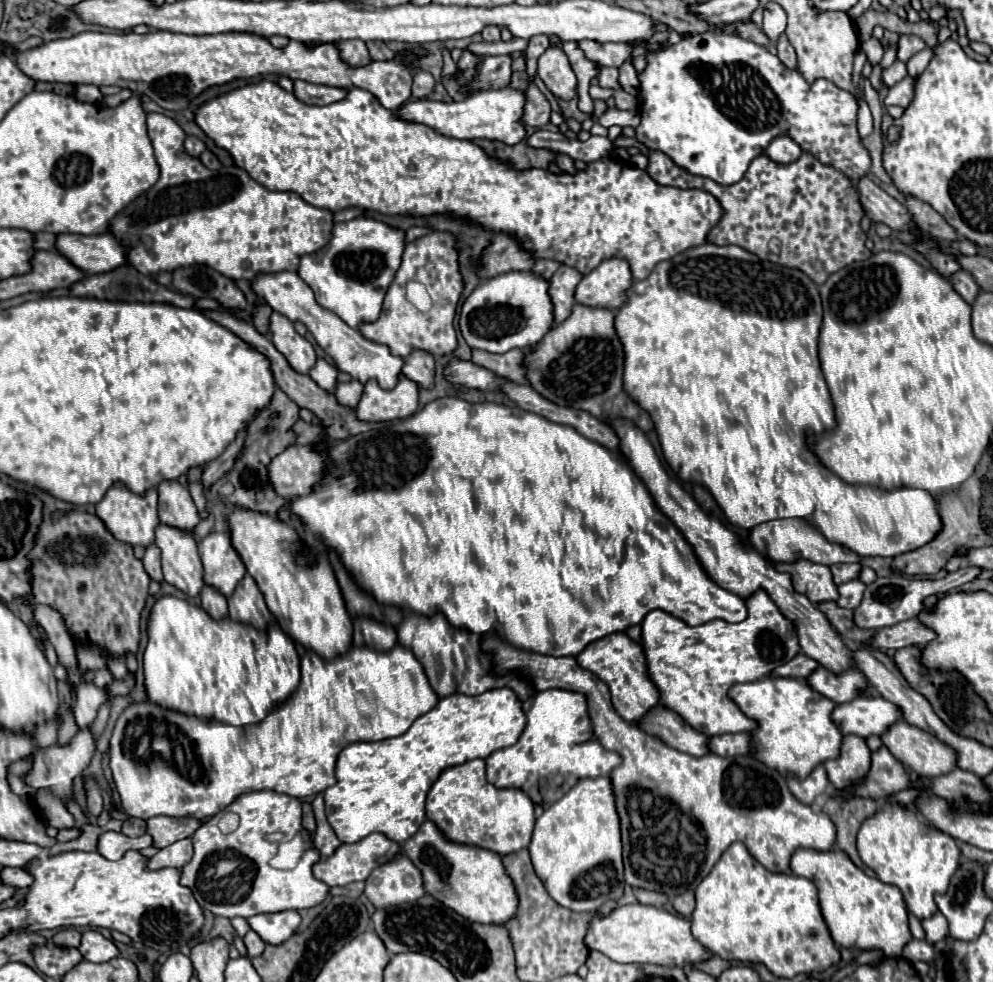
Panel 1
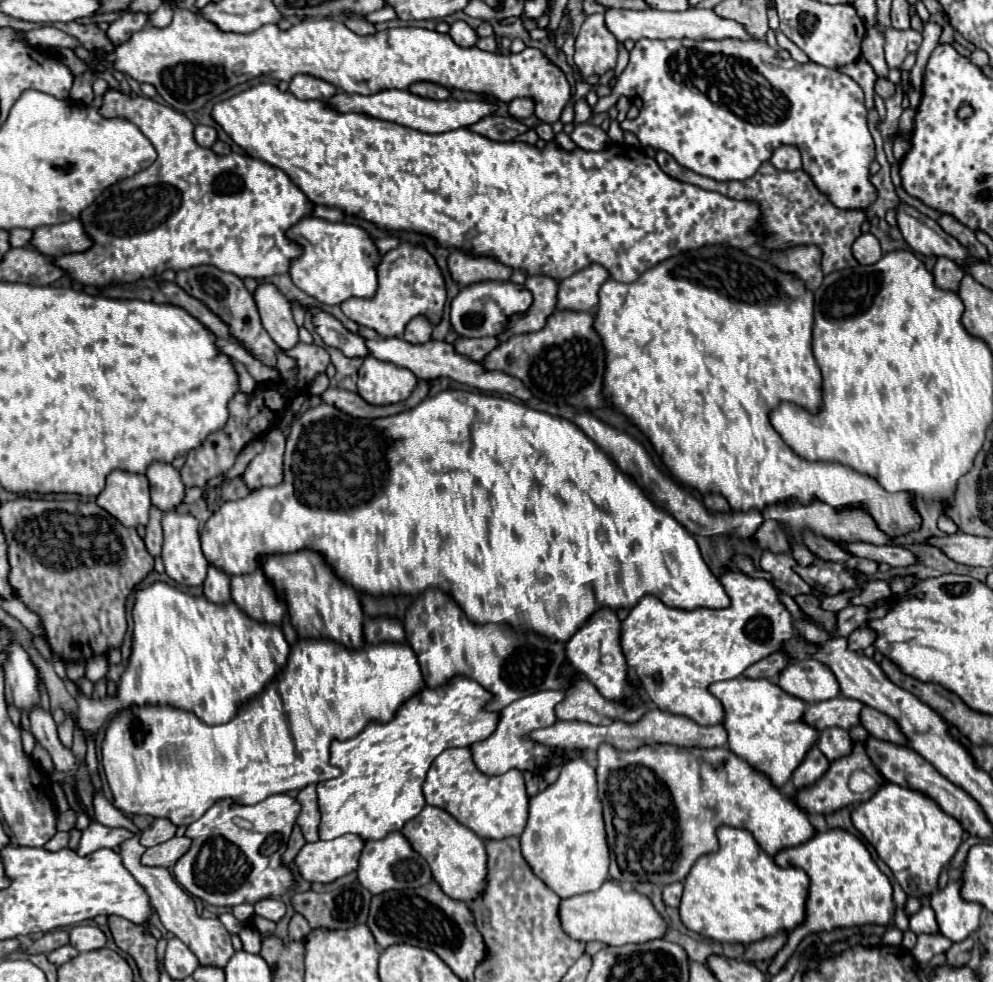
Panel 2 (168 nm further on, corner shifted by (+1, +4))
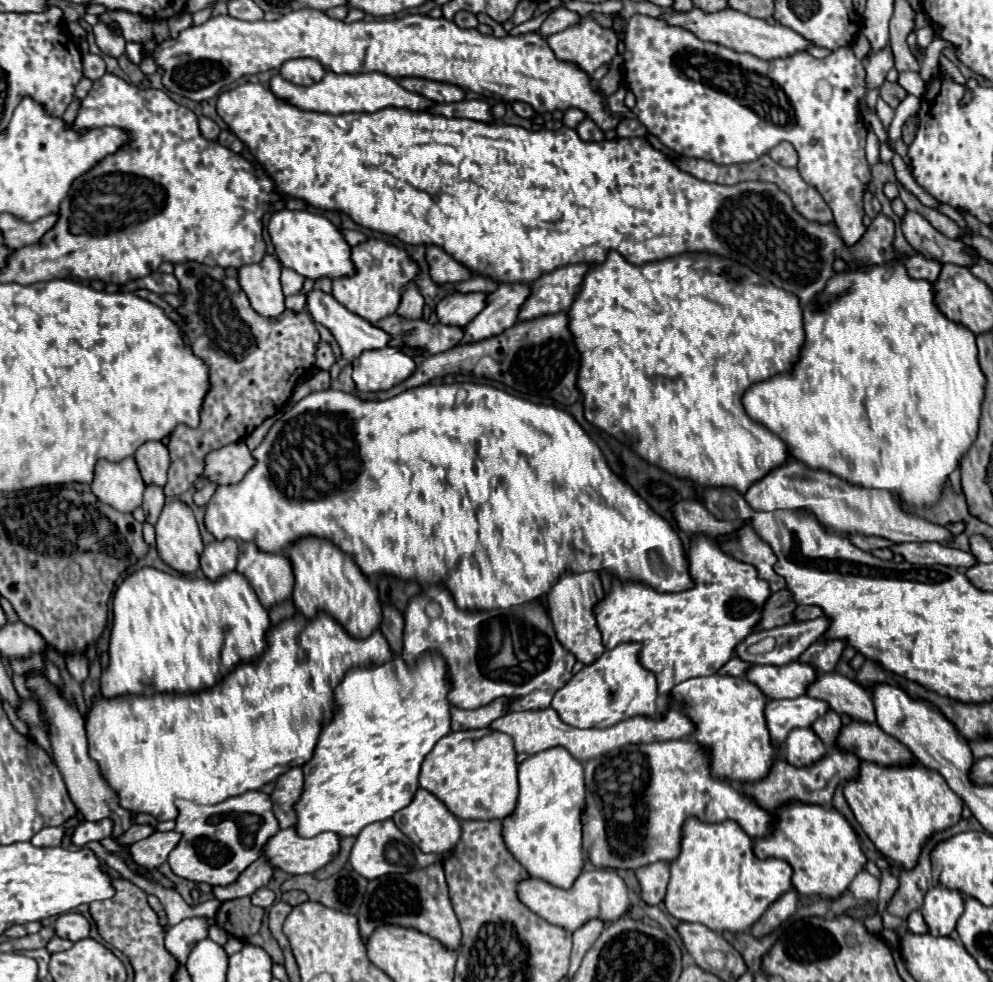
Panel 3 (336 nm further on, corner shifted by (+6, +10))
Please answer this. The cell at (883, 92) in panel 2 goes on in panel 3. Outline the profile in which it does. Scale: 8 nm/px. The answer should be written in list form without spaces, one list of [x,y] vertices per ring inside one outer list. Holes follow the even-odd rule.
[[[884,82],[882,84],[882,88],[880,88],[880,96],[882,96],[882,100],[890,106],[890,108],[896,108],[906,96],[908,96],[908,92],[900,86],[900,84],[894,84],[894,82]]]

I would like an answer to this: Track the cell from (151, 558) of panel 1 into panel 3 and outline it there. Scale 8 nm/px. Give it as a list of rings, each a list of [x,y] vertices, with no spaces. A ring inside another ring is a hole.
[[[146,484],[146,490],[144,490],[144,502],[142,502],[142,508],[144,508],[144,514],[146,514],[146,520],[150,524],[156,524],[160,512],[162,512],[162,506],[164,506],[164,492],[160,486],[156,484]]]

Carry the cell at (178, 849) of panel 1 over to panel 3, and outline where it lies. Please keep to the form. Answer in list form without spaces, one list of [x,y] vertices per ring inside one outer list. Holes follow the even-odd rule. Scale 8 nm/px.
[[[156,830],[152,836],[140,842],[134,842],[128,848],[128,852],[138,866],[146,870],[156,870],[160,864],[166,862],[168,854],[178,844],[178,840],[180,840],[178,832],[158,832]]]

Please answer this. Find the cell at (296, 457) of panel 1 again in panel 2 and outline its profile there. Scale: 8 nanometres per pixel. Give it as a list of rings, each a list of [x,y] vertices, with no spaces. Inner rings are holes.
[[[279,428],[267,434],[267,442],[261,454],[257,454],[247,470],[243,472],[243,480],[249,488],[265,488],[277,486],[283,482],[283,454],[285,454],[285,436]]]

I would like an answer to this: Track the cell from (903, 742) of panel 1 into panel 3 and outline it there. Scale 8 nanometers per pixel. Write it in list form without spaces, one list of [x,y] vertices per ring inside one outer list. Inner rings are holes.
[[[818,674],[816,680],[808,686],[806,694],[828,702],[828,706],[838,714],[844,712],[854,720],[876,722],[874,704],[868,690],[864,690],[858,682],[848,680],[842,674]]]

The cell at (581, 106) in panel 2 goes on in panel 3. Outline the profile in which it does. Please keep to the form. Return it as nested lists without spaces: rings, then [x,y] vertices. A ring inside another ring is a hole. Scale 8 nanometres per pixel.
[[[570,108],[570,110],[566,110],[562,122],[564,122],[568,128],[576,128],[584,118],[586,118],[586,114],[584,114],[582,110],[578,110],[578,108]]]

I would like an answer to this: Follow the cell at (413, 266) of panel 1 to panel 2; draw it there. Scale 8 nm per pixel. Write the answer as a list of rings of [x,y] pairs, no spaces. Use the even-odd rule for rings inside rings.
[[[403,242],[399,248],[389,250],[381,258],[377,276],[379,276],[379,288],[373,300],[351,298],[349,302],[345,302],[345,306],[341,306],[347,318],[357,322],[359,326],[375,330],[381,338],[401,338],[405,326],[415,316],[425,316],[431,322],[441,320],[447,302],[445,280],[435,258],[425,250],[423,244]]]

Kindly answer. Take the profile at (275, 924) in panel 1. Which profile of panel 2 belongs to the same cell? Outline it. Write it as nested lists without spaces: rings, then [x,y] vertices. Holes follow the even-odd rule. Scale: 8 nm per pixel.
[[[267,898],[267,900],[261,900],[255,904],[255,914],[261,918],[267,918],[267,920],[273,920],[273,922],[283,920],[285,912],[287,912],[285,904],[275,898]]]

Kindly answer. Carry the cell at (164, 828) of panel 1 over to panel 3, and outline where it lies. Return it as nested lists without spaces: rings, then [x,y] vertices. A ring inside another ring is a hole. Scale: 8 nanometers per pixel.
[[[132,824],[132,826],[122,834],[122,836],[118,836],[118,838],[116,838],[116,842],[118,842],[118,844],[122,844],[122,846],[130,846],[130,844],[134,844],[134,842],[142,840],[142,838],[148,838],[152,832],[154,832],[154,828],[152,828],[152,826]]]

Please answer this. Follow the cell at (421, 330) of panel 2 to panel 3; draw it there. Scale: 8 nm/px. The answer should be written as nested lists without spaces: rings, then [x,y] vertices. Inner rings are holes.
[[[410,282],[402,290],[402,300],[400,300],[400,306],[398,306],[398,314],[418,320],[418,318],[422,318],[422,308],[424,308],[424,298],[418,292],[418,286]]]

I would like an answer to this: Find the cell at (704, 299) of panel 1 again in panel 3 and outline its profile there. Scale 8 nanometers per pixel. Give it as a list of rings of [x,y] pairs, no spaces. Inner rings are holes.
[[[610,250],[602,264],[596,264],[586,272],[580,284],[580,292],[576,294],[568,310],[568,330],[574,338],[576,350],[580,352],[580,370],[578,370],[576,386],[584,398],[584,418],[590,424],[598,426],[600,430],[624,442],[644,460],[664,468],[666,472],[678,478],[688,478],[694,484],[700,484],[706,488],[730,486],[730,488],[736,488],[738,492],[744,492],[744,488],[748,488],[752,480],[760,480],[760,476],[764,476],[768,468],[776,468],[780,460],[788,458],[786,444],[776,434],[768,432],[768,428],[750,420],[742,408],[740,398],[746,392],[746,388],[752,386],[752,382],[760,382],[774,374],[788,372],[794,366],[794,362],[798,360],[800,348],[804,344],[802,308],[796,296],[792,296],[790,292],[784,292],[782,288],[776,288],[774,284],[768,284],[768,280],[752,272],[748,266],[742,266],[740,262],[720,258],[714,254],[680,254],[674,258],[636,266],[626,262],[618,252]]]

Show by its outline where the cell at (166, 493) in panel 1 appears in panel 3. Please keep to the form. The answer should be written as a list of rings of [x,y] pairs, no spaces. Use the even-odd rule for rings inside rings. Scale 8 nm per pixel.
[[[146,442],[142,444],[136,454],[136,464],[140,468],[140,474],[146,484],[158,484],[164,486],[166,472],[168,472],[168,448],[162,442]]]

